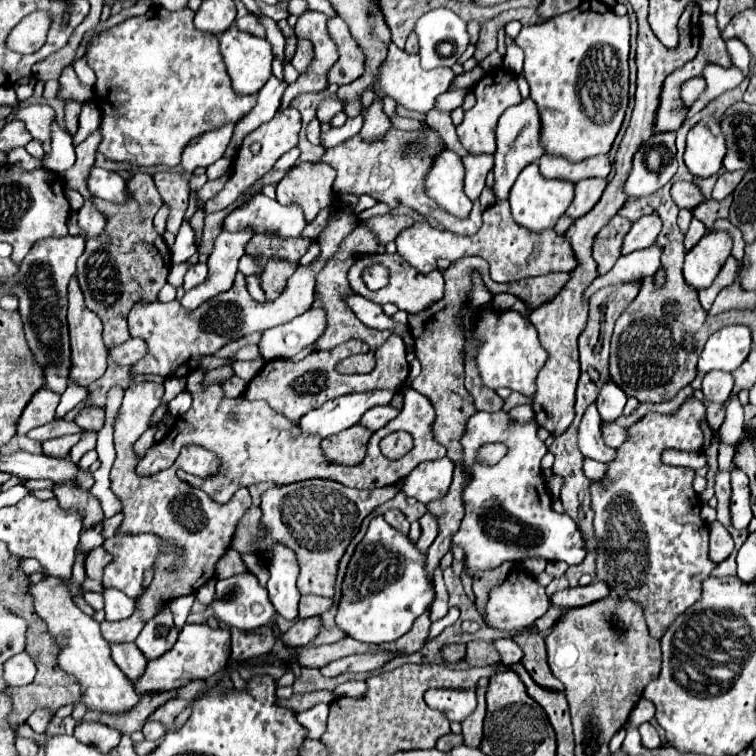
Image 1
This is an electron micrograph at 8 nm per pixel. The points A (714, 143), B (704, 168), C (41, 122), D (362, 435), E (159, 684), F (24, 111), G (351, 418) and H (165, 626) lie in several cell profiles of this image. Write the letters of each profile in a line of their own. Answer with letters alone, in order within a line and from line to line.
A B
C F
D
E
G
H

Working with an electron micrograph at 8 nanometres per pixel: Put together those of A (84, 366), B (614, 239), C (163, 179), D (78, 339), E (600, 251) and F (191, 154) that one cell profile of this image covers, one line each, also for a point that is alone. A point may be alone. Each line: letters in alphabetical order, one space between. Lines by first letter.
A D
B E
C
F

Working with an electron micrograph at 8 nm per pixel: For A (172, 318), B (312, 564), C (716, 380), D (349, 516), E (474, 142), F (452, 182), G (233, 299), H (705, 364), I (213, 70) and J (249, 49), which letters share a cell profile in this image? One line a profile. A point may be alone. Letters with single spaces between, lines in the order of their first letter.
A G
B D
C
E
F
H
I
J

